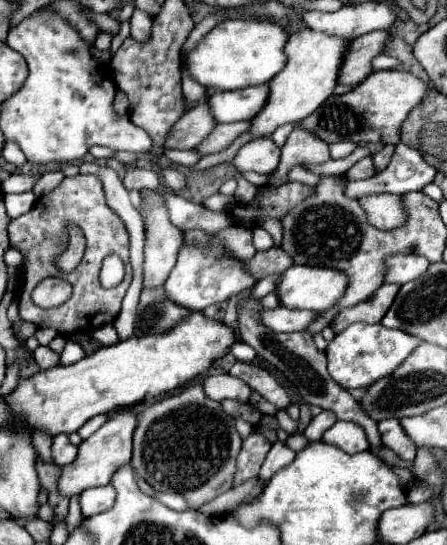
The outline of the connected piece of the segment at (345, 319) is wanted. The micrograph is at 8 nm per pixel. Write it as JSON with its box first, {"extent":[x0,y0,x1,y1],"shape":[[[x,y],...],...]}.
{"extent":[332,283,398,333],"shape":[[[384,283],[370,299],[366,301],[360,301],[356,303],[354,307],[346,307],[344,311],[340,311],[334,321],[332,321],[332,329],[334,333],[340,333],[344,331],[350,323],[356,323],[356,321],[364,321],[364,323],[378,323],[382,319],[382,315],[388,311],[388,307],[392,305],[396,293],[398,293],[398,285],[390,285],[390,283]]]}

